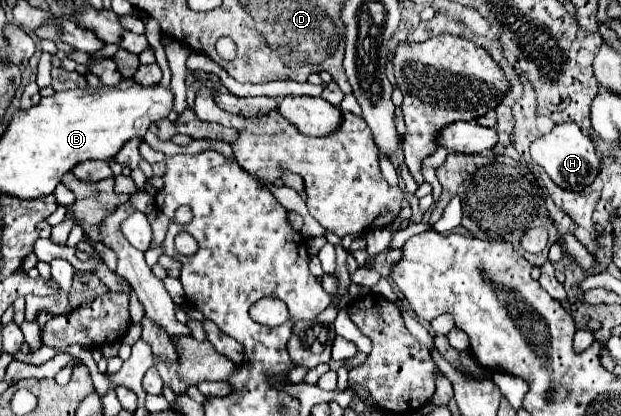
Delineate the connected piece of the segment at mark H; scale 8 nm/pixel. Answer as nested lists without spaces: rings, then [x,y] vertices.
[[[576,123],[556,125],[550,133],[546,133],[530,145],[530,155],[540,167],[544,167],[544,171],[552,177],[554,183],[568,191],[582,191],[596,179],[600,171],[600,153],[594,141],[588,135],[584,135]]]

